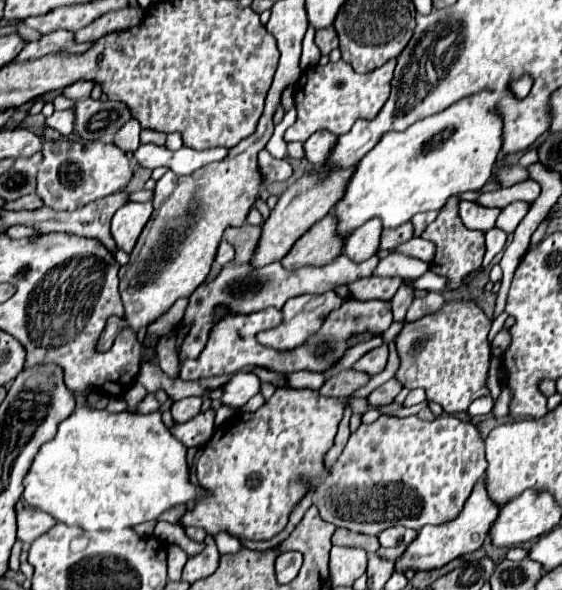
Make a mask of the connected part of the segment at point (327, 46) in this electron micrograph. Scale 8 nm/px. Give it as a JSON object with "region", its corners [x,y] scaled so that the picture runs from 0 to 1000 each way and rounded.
{"region":[[[596,46],[568,49],[564,59],[560,59],[560,73],[564,73],[564,80],[571,83],[575,93],[585,93],[596,80],[603,80],[603,63],[600,63]]]}

